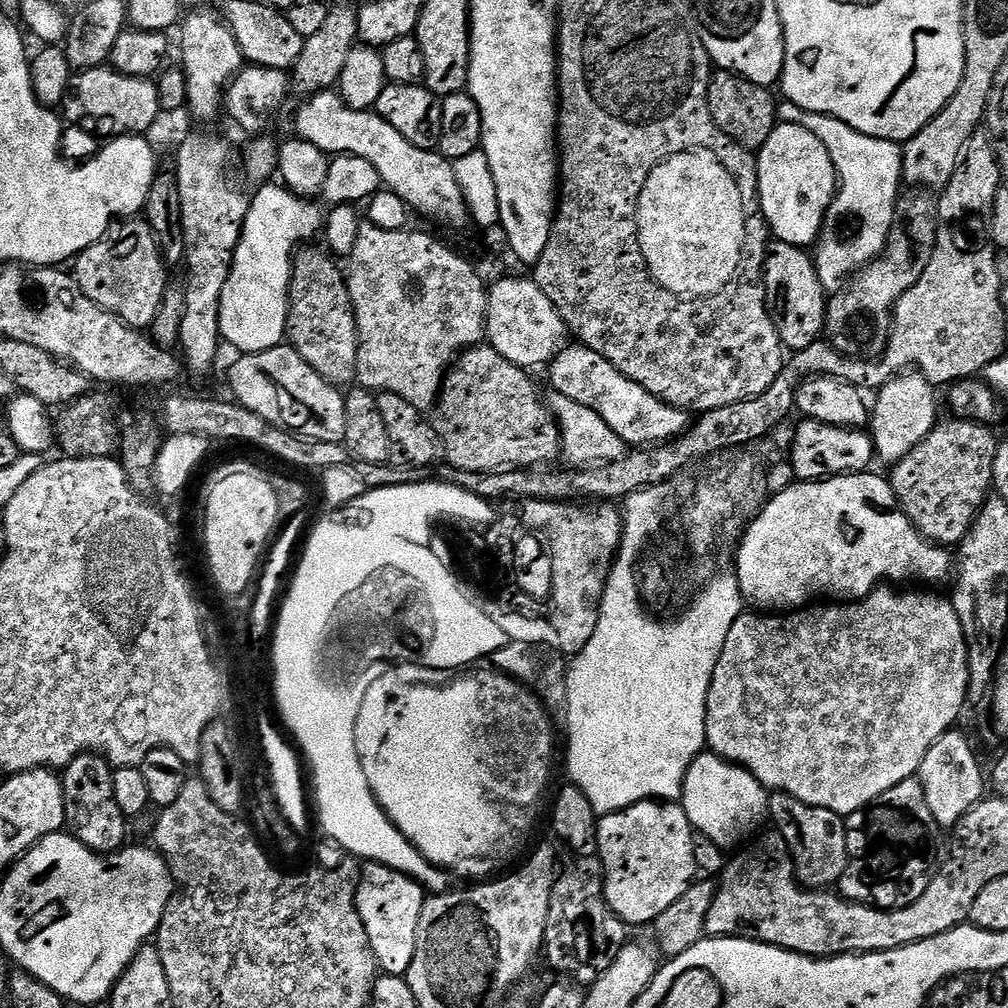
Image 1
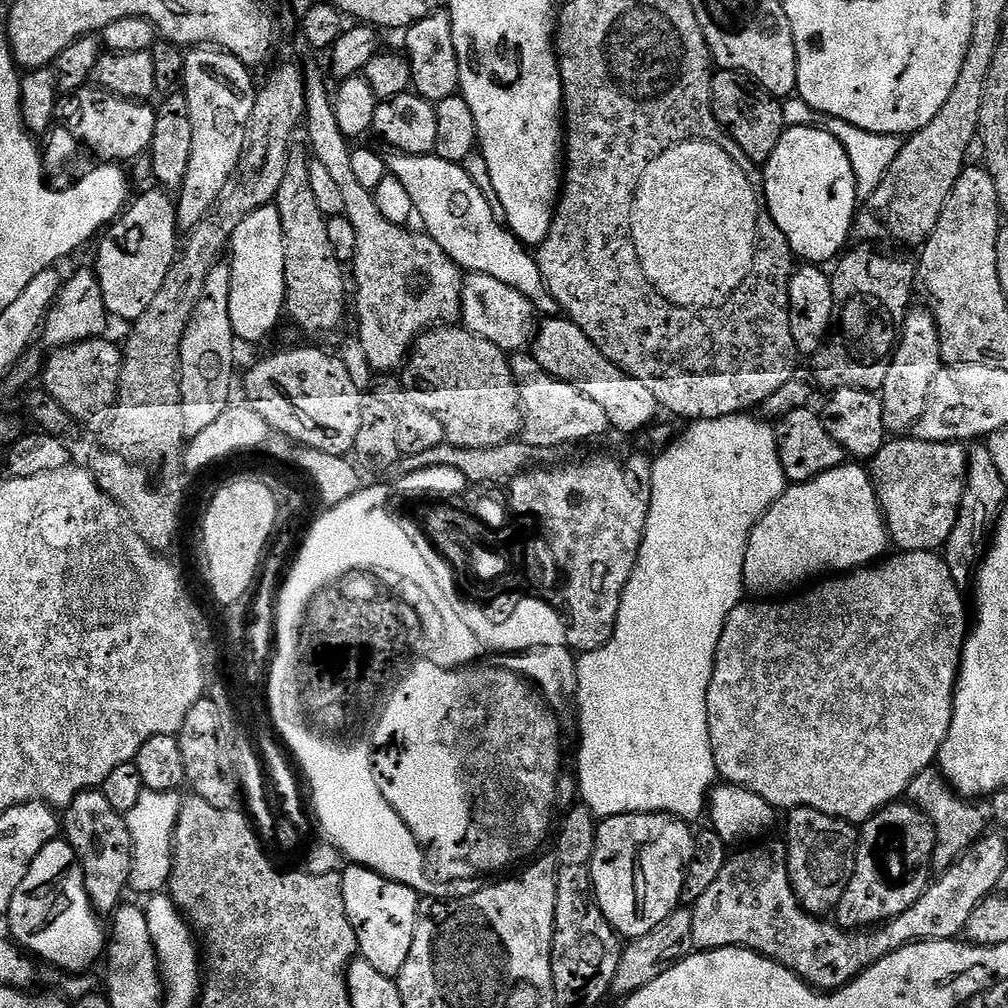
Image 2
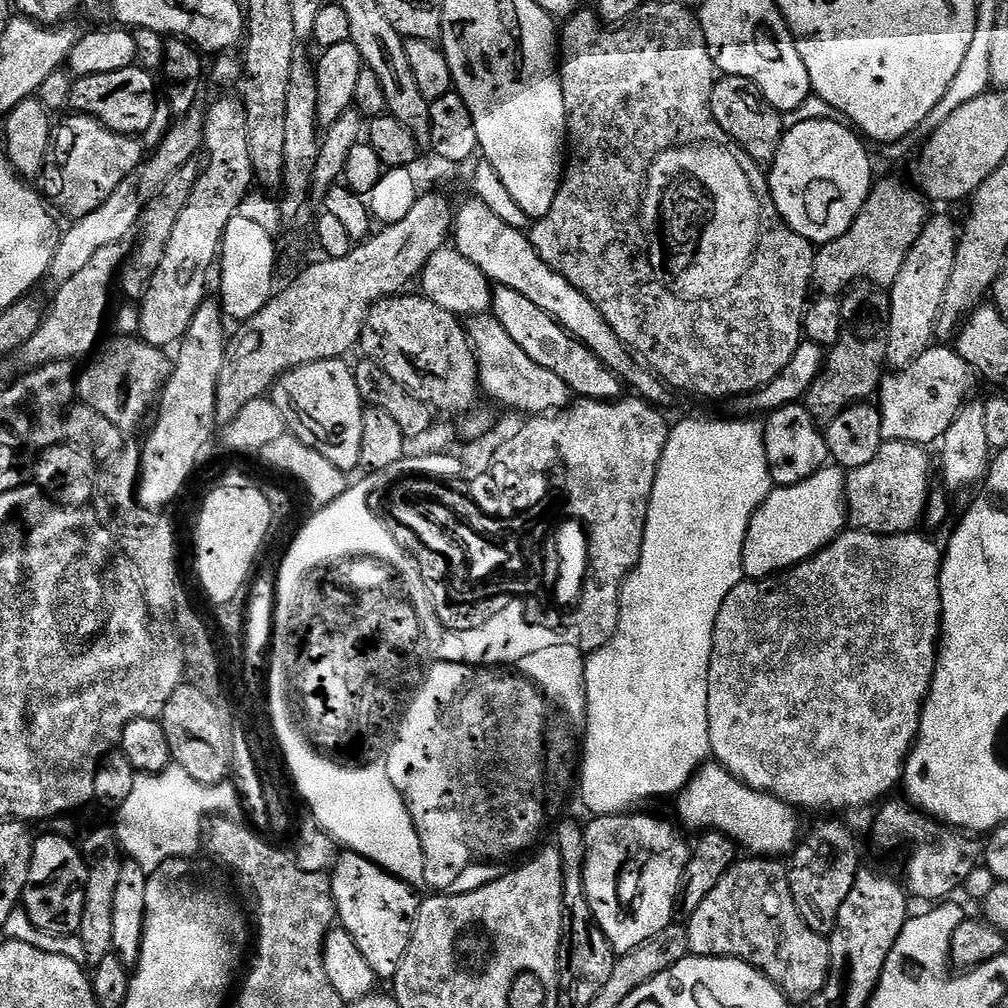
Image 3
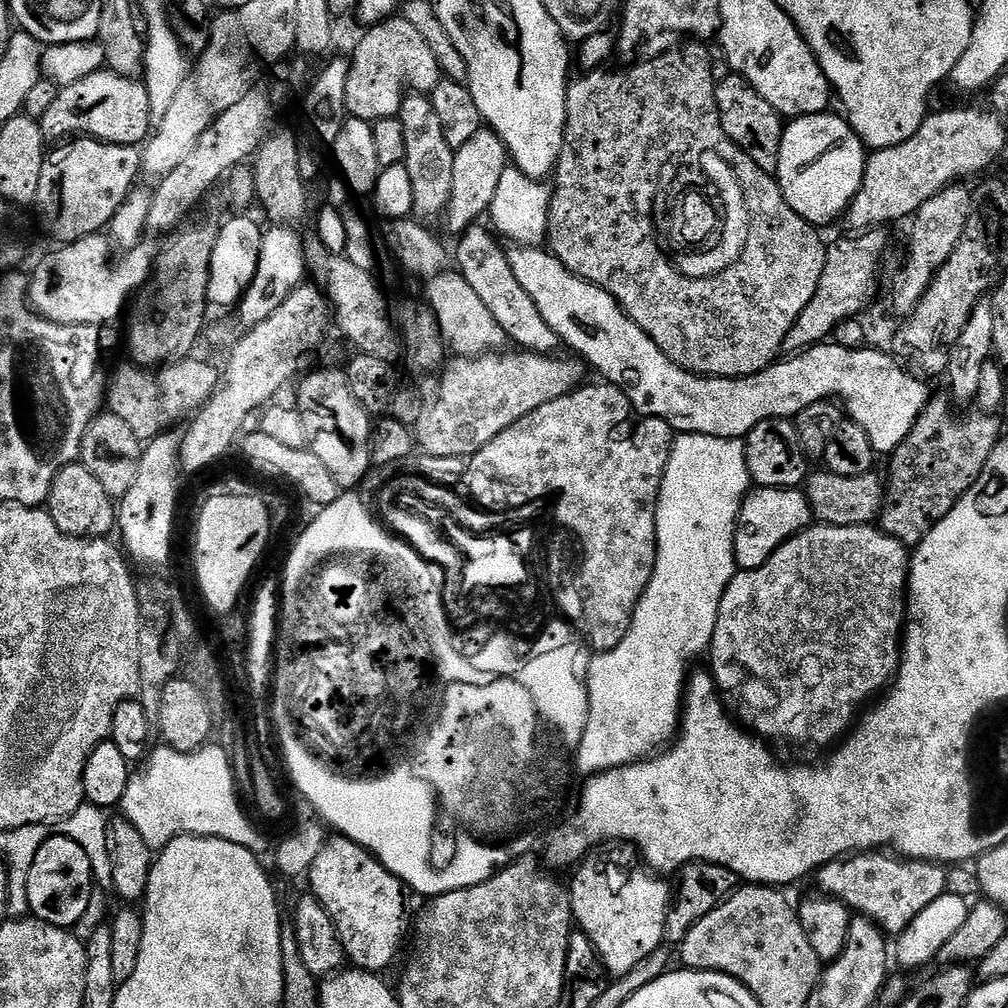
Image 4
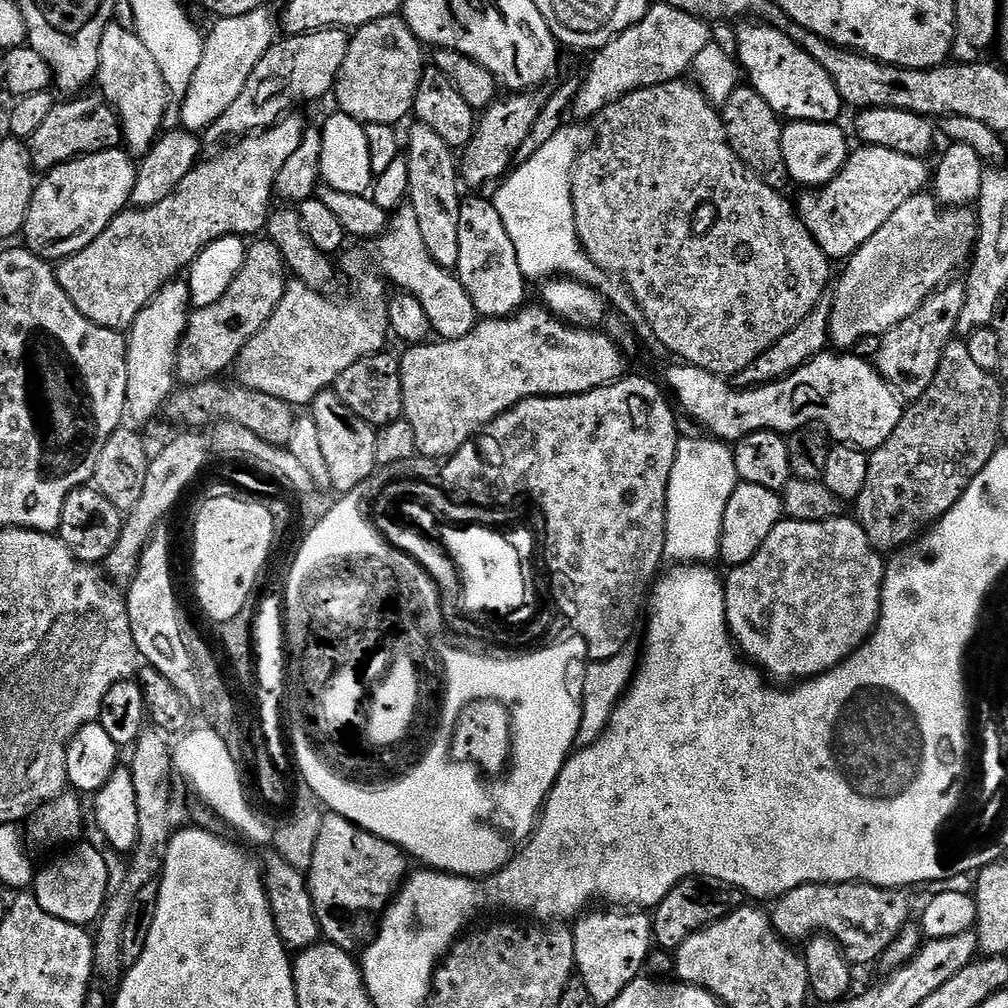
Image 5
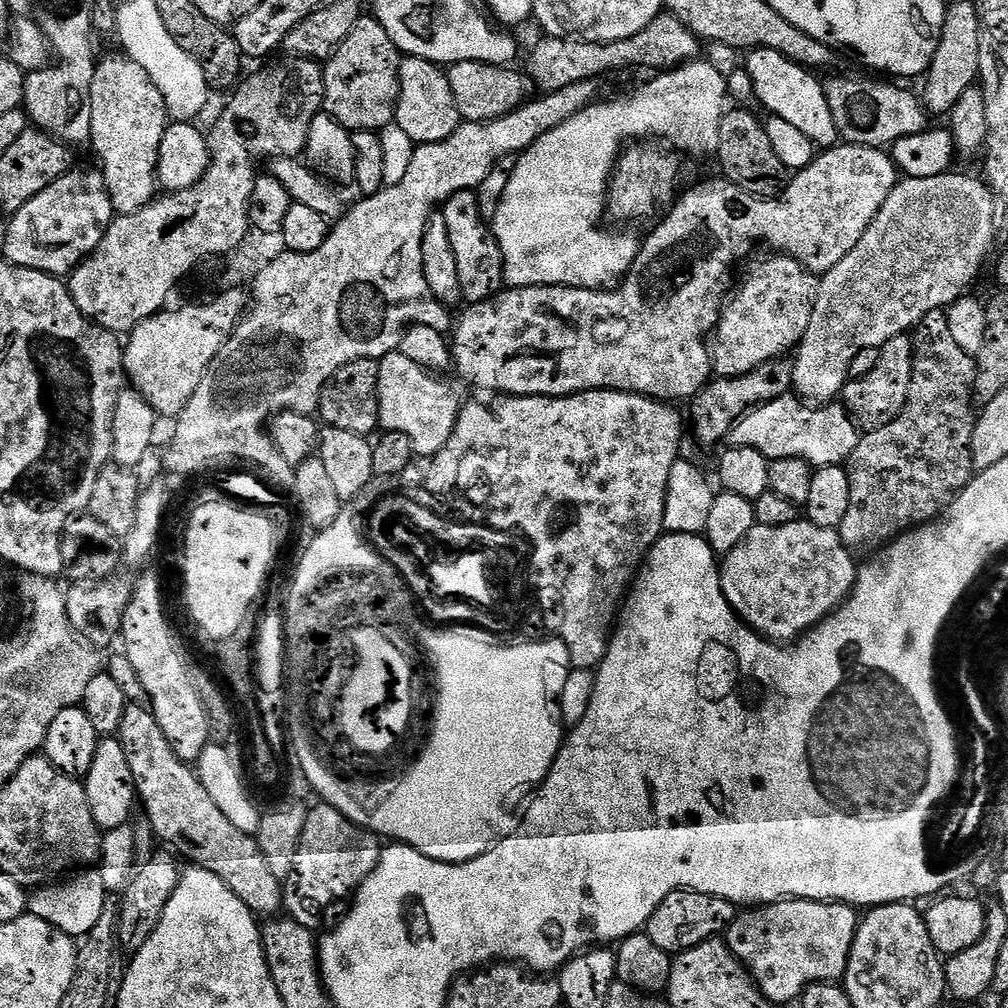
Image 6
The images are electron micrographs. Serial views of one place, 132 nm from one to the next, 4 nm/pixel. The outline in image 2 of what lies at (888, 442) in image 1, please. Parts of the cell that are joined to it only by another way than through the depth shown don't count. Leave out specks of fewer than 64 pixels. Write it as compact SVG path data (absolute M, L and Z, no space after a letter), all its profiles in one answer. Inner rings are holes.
M927 307L916 308L905 315L900 326L900 338L896 341L896 351L886 370L886 382L880 387L882 397L882 422L890 434L908 434L915 429L934 382L934 374L942 367L940 358L940 335L936 319Z

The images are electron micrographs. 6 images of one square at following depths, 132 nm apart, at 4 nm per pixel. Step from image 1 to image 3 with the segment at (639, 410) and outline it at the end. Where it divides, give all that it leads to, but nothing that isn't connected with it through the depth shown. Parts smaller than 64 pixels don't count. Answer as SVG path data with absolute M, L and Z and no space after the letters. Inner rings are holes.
M493 287L490 312L502 326L502 330L506 330L506 334L510 334L510 338L514 338L518 346L522 346L529 358L534 358L538 366L558 374L558 378L562 378L562 382L566 382L577 397L609 402L621 399L621 380L584 343L574 339L553 316L534 306L530 298L522 298L518 290Z

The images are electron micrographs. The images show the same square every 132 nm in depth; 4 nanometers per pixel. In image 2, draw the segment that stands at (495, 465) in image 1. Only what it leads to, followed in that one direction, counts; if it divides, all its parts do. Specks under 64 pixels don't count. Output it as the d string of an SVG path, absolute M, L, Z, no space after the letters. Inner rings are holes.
M437 326L419 336L403 365L404 389L426 410L442 422L447 443L463 448L489 448L502 446L507 440L515 440L524 426L524 413L520 410L520 395L514 382L509 357L494 342L468 331L463 326Z

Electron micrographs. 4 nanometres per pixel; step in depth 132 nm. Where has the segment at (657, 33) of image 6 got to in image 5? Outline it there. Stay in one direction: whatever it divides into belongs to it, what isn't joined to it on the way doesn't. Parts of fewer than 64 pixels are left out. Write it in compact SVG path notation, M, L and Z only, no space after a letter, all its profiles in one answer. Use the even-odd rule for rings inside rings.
M529 90L509 95L507 97L509 100L497 99L483 109L472 141L468 143L467 148L463 149L462 159L458 164L459 179L465 185L468 183L472 190L480 190L483 184L488 184L491 180L499 181L513 167L518 146L526 142L538 114L546 106L548 97L547 91Z

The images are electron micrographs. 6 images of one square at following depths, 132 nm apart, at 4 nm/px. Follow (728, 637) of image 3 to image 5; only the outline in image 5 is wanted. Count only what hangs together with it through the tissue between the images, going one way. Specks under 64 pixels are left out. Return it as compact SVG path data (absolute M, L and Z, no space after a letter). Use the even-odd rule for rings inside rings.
M787 518L781 519L780 523L774 526L774 530L770 530L770 534L766 534L766 542L762 542L762 546L756 551L754 558L750 558L750 562L745 564L735 565L729 571L732 573L724 580L726 618L737 649L776 682L803 682L811 680L813 676L820 676L823 672L829 672L832 668L837 668L847 656L857 652L864 641L872 635L872 631L876 629L876 623L880 617L885 567L885 557L876 551L876 547L870 542L870 538L866 538L862 526L857 524L855 519L841 518L826 522L798 522Z

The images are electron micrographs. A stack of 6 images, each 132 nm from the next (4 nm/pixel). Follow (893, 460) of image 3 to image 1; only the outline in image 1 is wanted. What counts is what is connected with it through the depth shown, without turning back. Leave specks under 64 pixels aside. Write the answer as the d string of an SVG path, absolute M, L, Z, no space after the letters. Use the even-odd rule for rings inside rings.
M948 418L906 458L891 465L890 483L896 503L920 533L937 546L955 546L970 530L978 510L993 491L994 454L998 436L986 424Z

